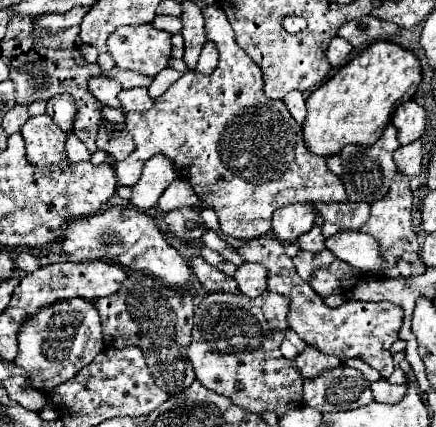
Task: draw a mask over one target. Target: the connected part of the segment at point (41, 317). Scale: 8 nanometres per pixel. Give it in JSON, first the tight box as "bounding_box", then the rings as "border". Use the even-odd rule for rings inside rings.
{"bounding_box":[18,299,104,393],"border":[[[62,299],[48,307],[42,307],[36,315],[24,319],[18,331],[18,367],[28,371],[28,385],[46,393],[52,391],[54,385],[72,379],[80,367],[86,367],[98,351],[104,349],[102,329],[98,311],[86,299]]]}

